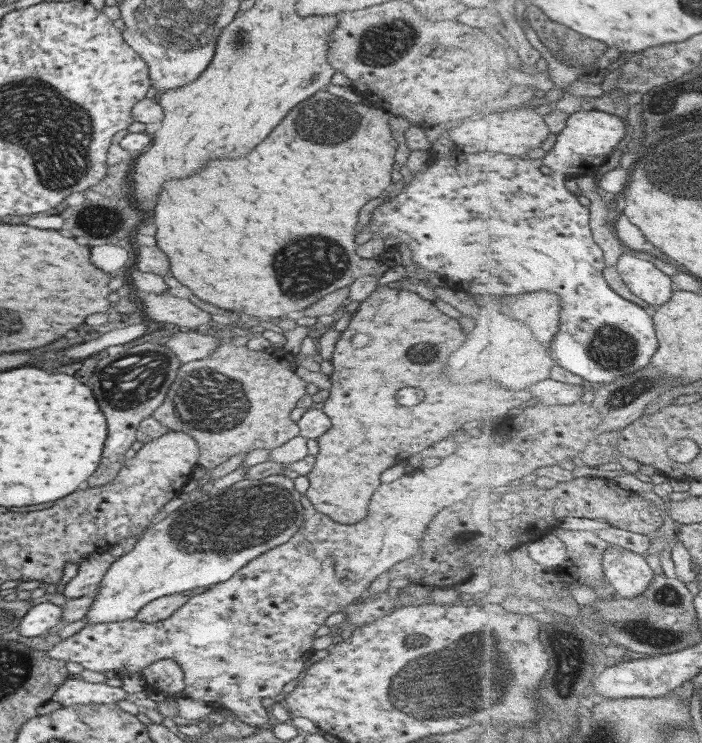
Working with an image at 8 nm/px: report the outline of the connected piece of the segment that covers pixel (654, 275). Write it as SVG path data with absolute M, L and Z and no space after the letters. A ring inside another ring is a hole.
M625 250L617 261L618 271L639 298L655 308L666 305L674 297L676 286L673 278L657 270L651 262L639 260L639 254Z

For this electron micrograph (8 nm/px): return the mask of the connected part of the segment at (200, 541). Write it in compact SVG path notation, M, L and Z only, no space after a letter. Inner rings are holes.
M284 475L267 476L261 480L242 479L219 492L195 489L188 496L177 510L152 522L138 536L136 543L126 548L125 554L117 557L109 566L89 610L83 617L85 626L133 619L142 606L156 598L225 582L237 570L247 566L247 562L253 561L253 558L287 542L304 520L299 501L301 494L295 490L292 480Z

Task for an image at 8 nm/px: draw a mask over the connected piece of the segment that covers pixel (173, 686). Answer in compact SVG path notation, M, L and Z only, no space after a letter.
M170 658L151 662L139 672L144 679L145 687L162 692L167 697L179 697L184 690L182 670Z

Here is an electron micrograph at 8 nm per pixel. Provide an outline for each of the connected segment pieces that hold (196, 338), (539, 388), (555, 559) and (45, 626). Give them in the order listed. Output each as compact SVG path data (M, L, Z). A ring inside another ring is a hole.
M185 329L174 330L171 335L173 337L168 339L163 345L178 358L180 364L205 358L220 343L218 338L213 336L213 332L207 334L202 330L198 332Z
M545 379L533 385L532 394L537 398L537 403L546 405L572 405L581 401L585 389L583 384L574 385L559 382L557 380Z
M553 532L538 541L529 543L527 552L542 569L561 566L568 560L565 544Z
M45 601L30 607L19 621L15 631L22 637L32 638L45 635L53 625L59 623L62 606Z

